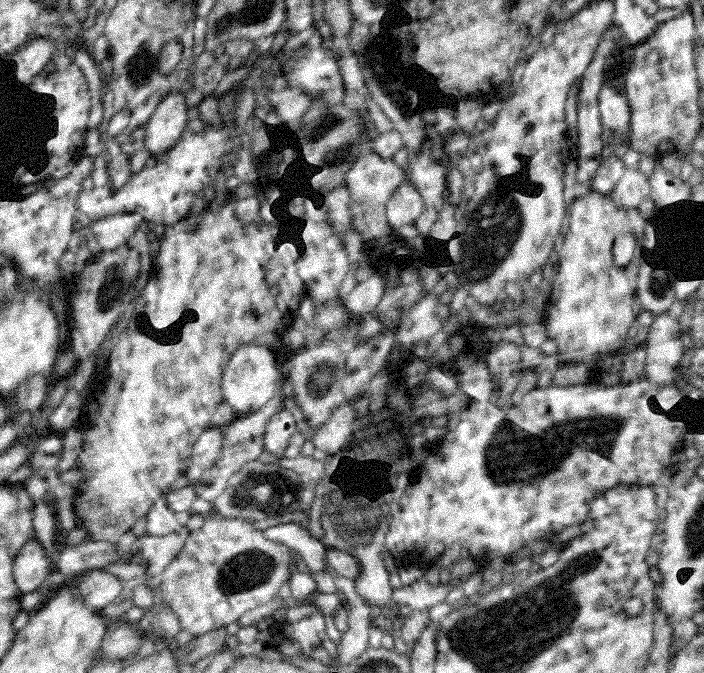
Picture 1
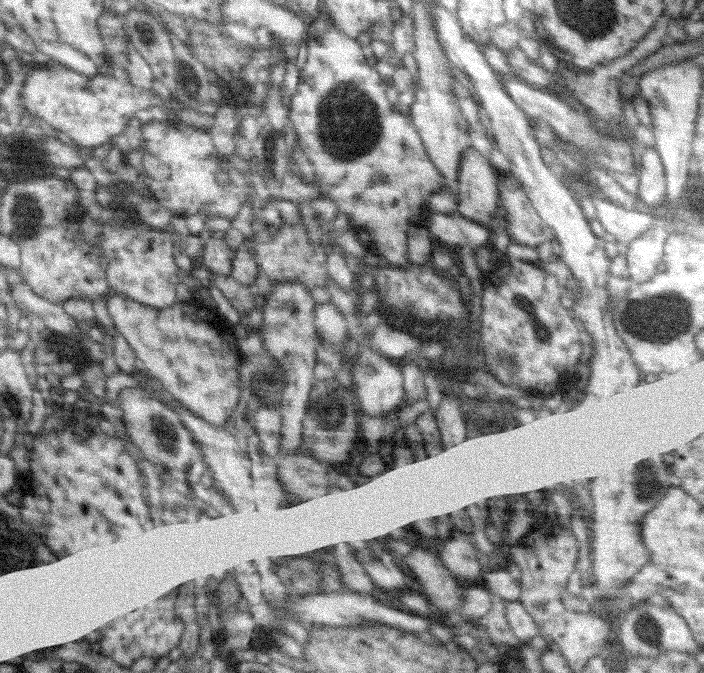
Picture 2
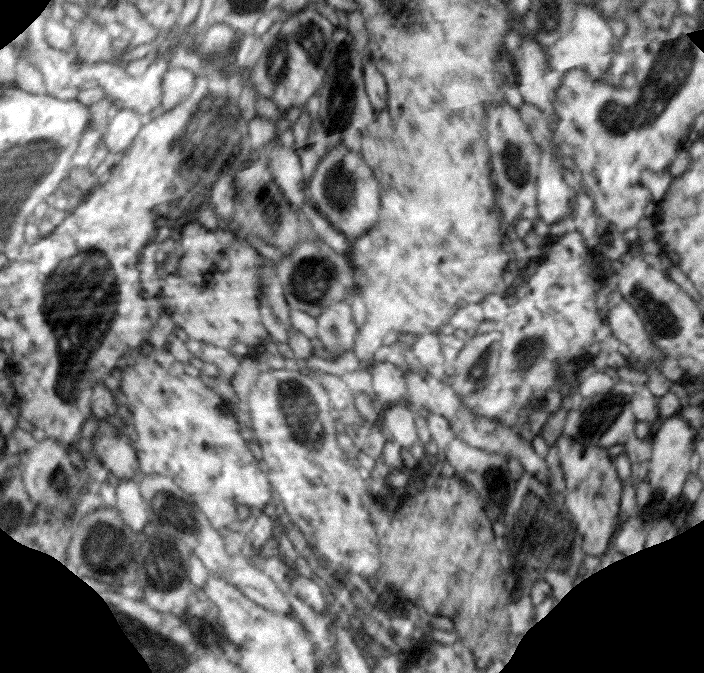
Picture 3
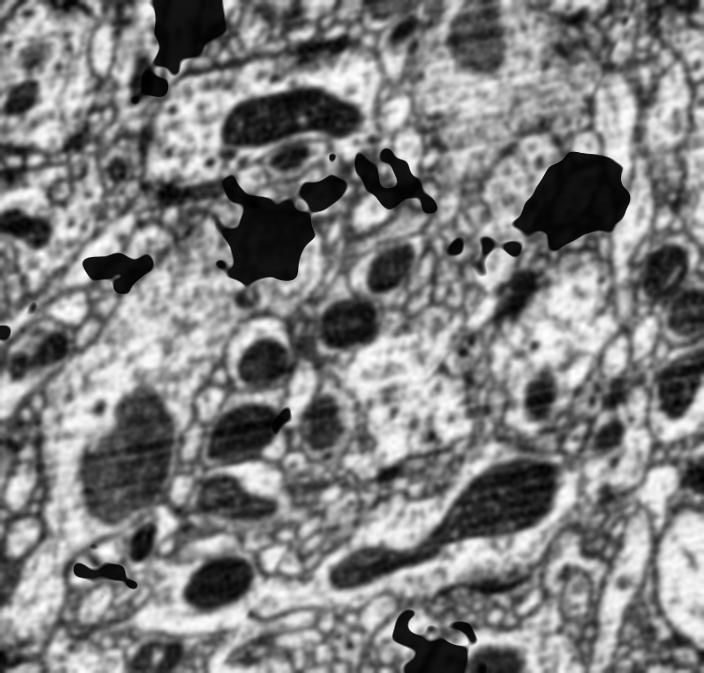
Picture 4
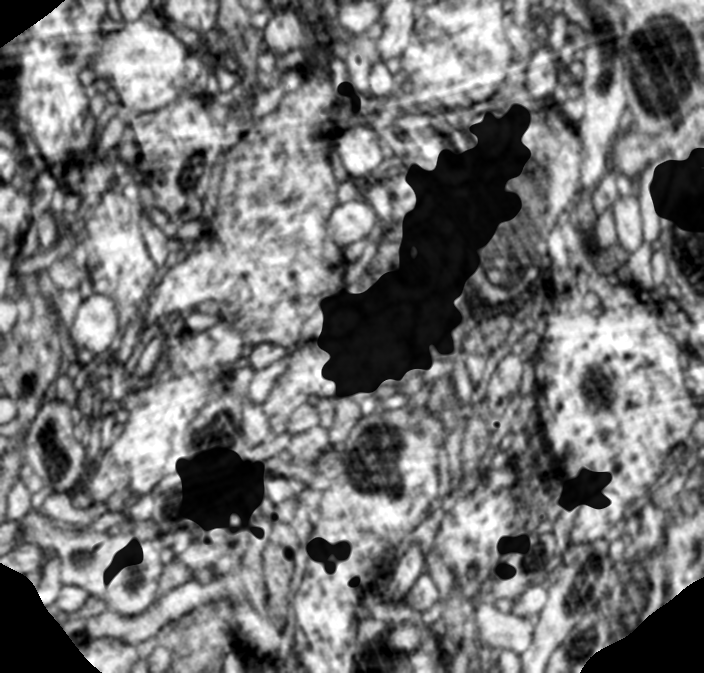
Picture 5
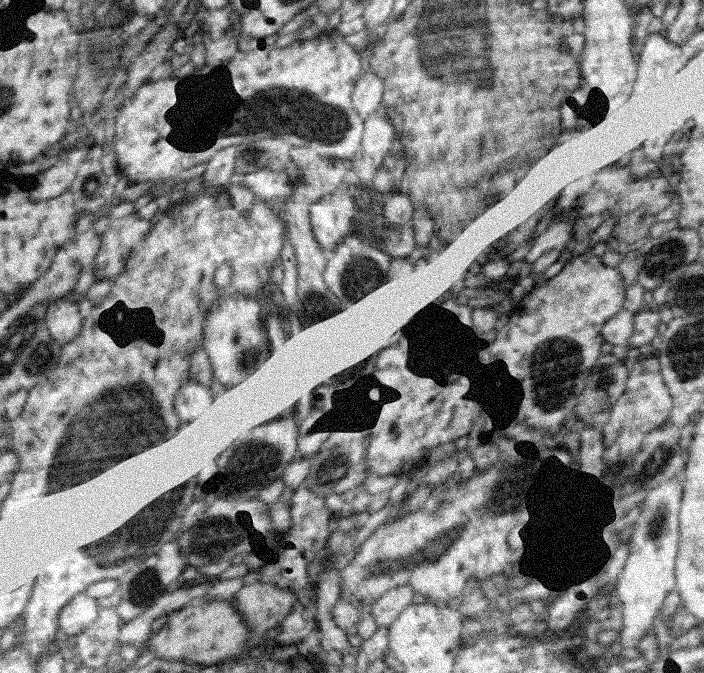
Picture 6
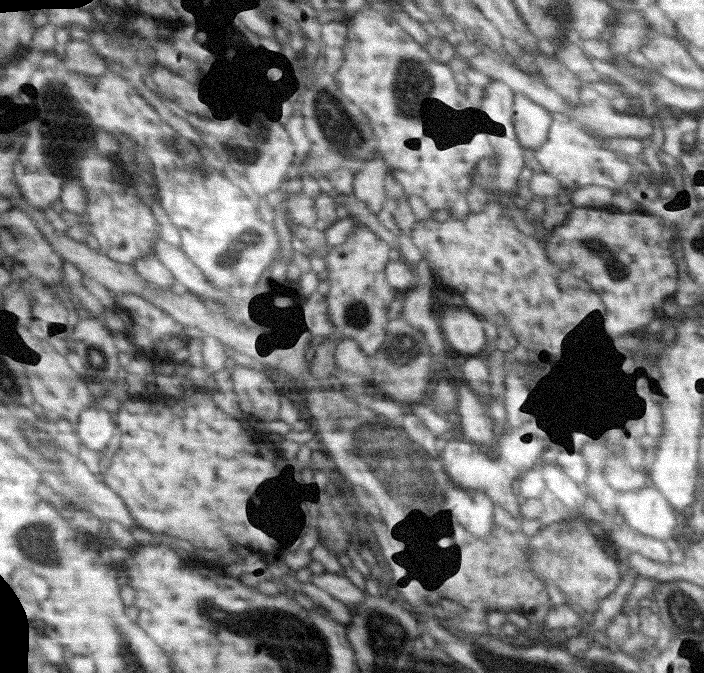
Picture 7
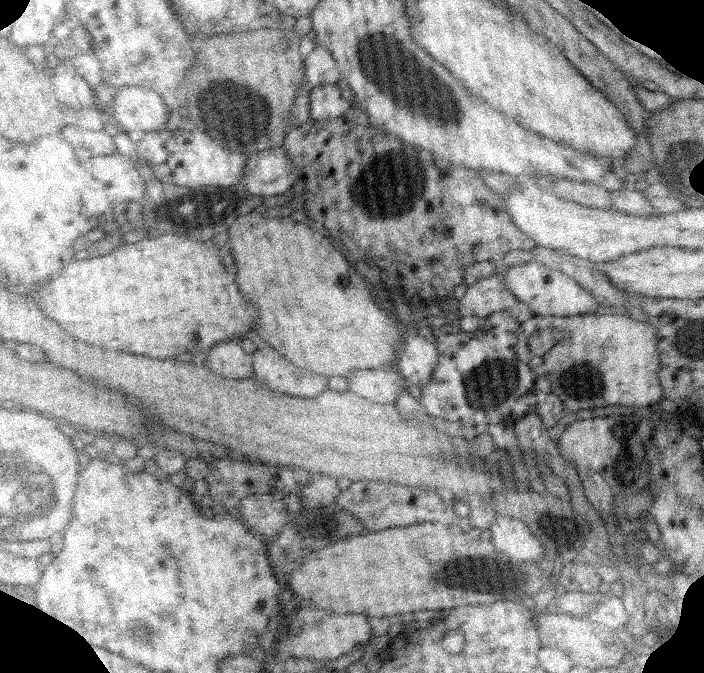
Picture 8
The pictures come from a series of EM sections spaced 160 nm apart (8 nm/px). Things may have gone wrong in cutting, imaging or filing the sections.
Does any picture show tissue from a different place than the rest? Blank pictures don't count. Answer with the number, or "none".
8

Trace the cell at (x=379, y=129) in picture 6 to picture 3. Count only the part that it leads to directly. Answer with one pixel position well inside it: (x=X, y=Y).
(x=399, y=425)

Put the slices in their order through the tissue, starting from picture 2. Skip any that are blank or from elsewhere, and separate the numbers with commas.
2, 7, 5, 1, 3, 4, 6

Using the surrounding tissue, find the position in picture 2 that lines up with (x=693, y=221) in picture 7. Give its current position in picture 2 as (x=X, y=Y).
(x=623, y=296)

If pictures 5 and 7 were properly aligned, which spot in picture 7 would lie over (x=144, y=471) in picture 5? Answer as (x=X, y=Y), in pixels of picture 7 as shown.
(x=367, y=56)

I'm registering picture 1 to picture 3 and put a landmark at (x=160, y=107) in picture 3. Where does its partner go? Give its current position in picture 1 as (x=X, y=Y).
(x=374, y=569)

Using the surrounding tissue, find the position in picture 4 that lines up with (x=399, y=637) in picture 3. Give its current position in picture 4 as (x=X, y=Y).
(x=583, y=37)

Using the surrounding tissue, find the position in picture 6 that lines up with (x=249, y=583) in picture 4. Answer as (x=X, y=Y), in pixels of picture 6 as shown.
(x=250, y=618)

